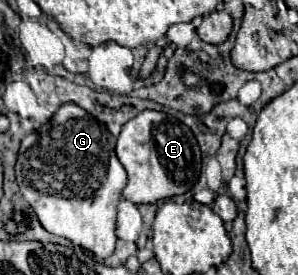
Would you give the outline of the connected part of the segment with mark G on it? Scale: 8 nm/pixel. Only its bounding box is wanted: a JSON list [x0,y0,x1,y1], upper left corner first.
[17,103,127,259]

